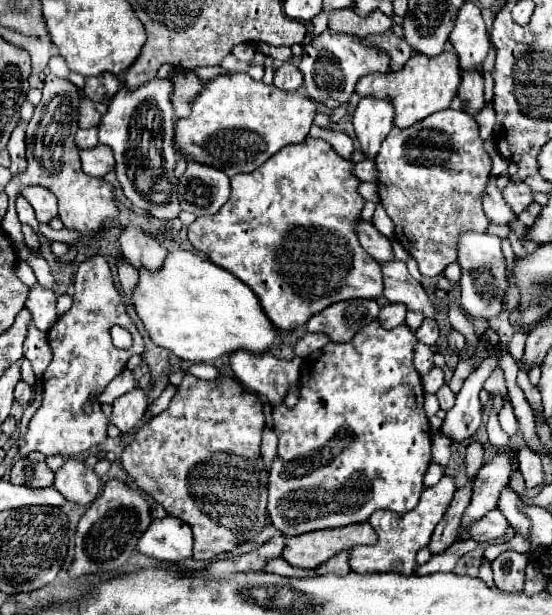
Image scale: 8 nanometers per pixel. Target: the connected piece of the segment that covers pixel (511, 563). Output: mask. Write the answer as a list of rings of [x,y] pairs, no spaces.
[[[514,550],[502,552],[494,562],[494,584],[502,592],[520,592],[524,588],[526,580],[526,566],[528,566],[528,556],[518,554]]]

